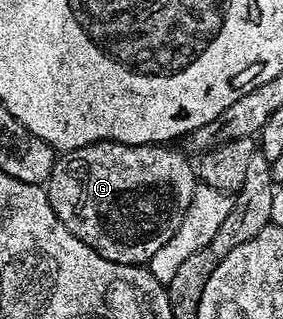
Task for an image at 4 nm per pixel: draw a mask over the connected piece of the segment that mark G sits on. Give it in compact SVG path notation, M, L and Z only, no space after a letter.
M105 141L60 153L45 183L47 199L53 212L57 212L57 220L61 220L77 240L89 244L97 256L105 256L105 260L126 266L150 263L153 252L177 232L197 185L197 170L192 159L190 162L173 147L171 144L130 146L124 142Z

